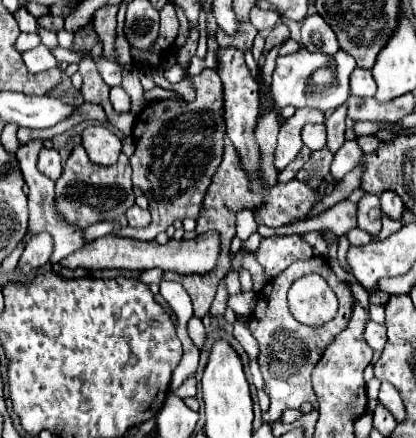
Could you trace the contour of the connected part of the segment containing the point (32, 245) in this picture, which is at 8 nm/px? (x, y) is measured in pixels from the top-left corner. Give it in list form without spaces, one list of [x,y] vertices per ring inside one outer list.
[[[45,231],[33,235],[33,239],[27,243],[27,247],[19,259],[19,265],[17,265],[19,273],[31,273],[33,269],[43,267],[49,261],[51,253],[53,253],[51,235]]]

